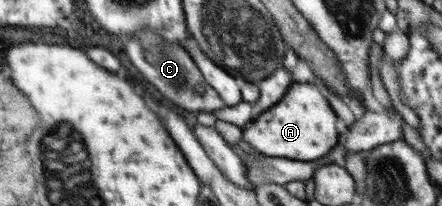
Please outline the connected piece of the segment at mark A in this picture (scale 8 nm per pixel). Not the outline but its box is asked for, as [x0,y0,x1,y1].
[242,82,338,161]

